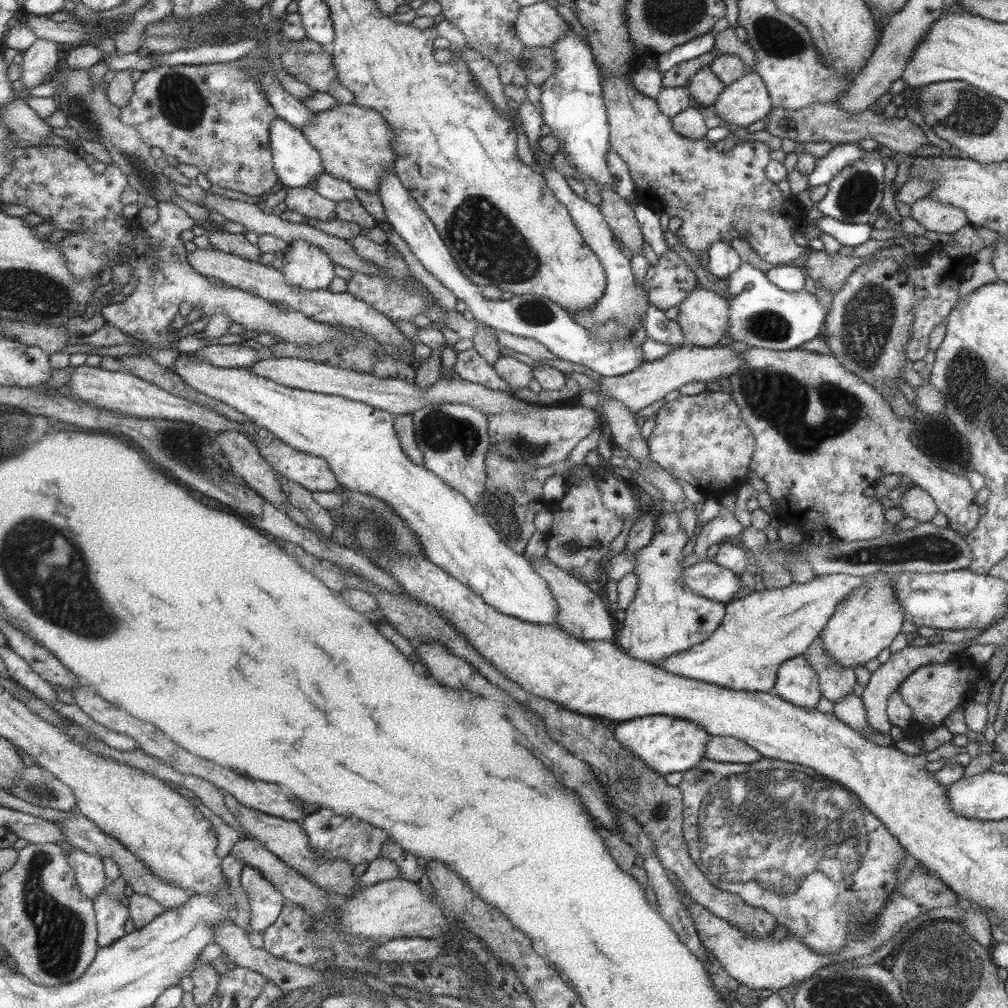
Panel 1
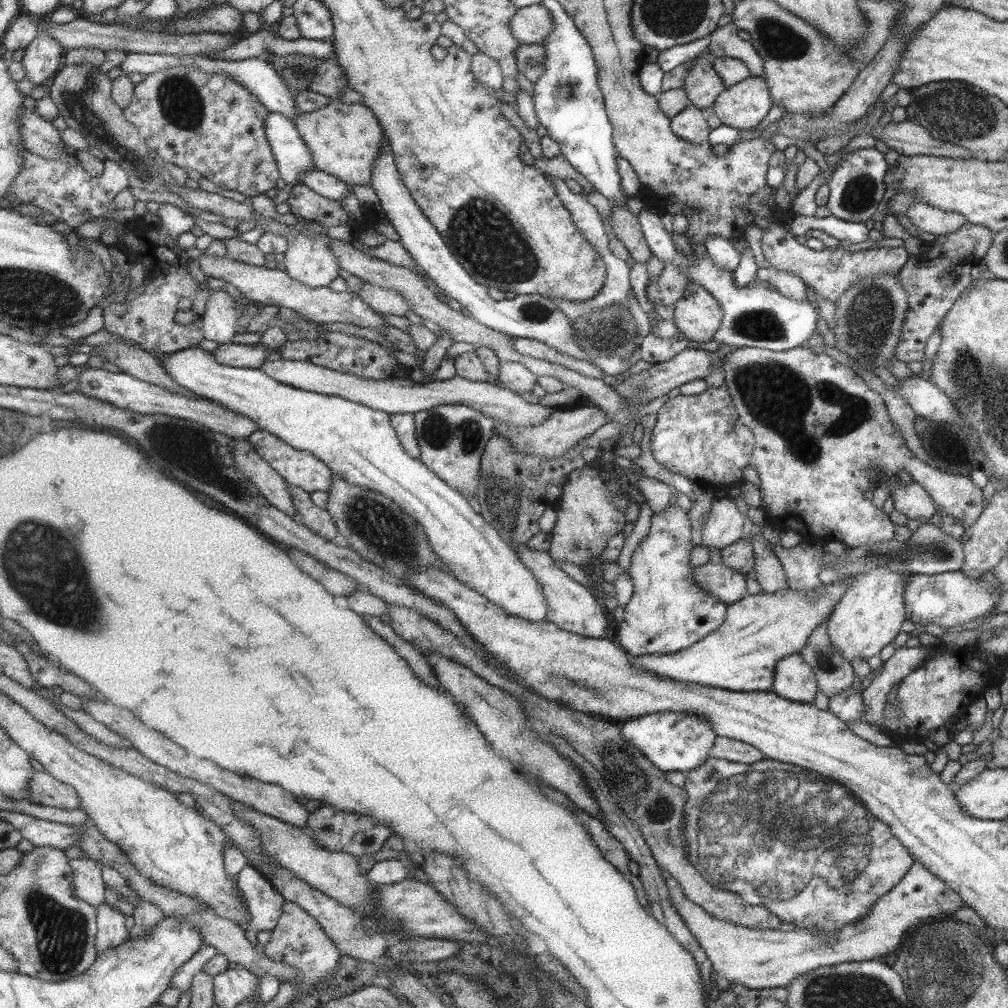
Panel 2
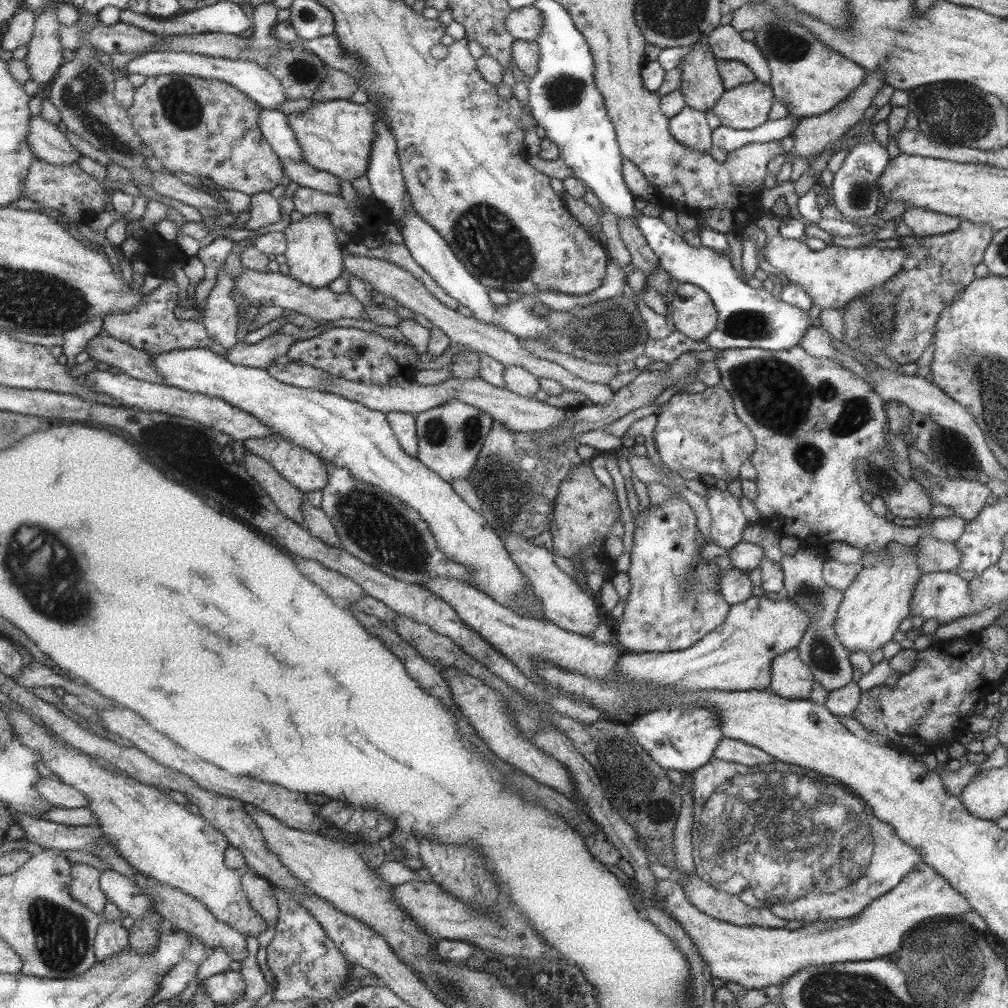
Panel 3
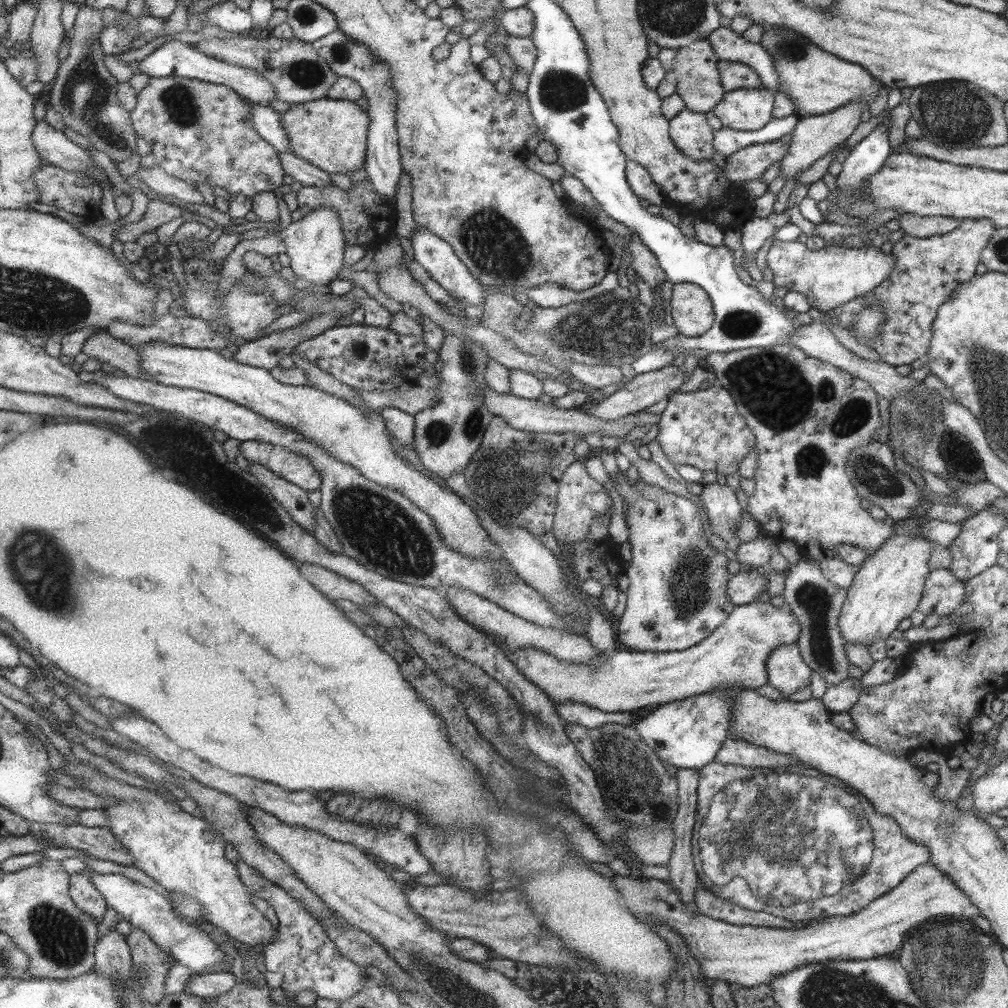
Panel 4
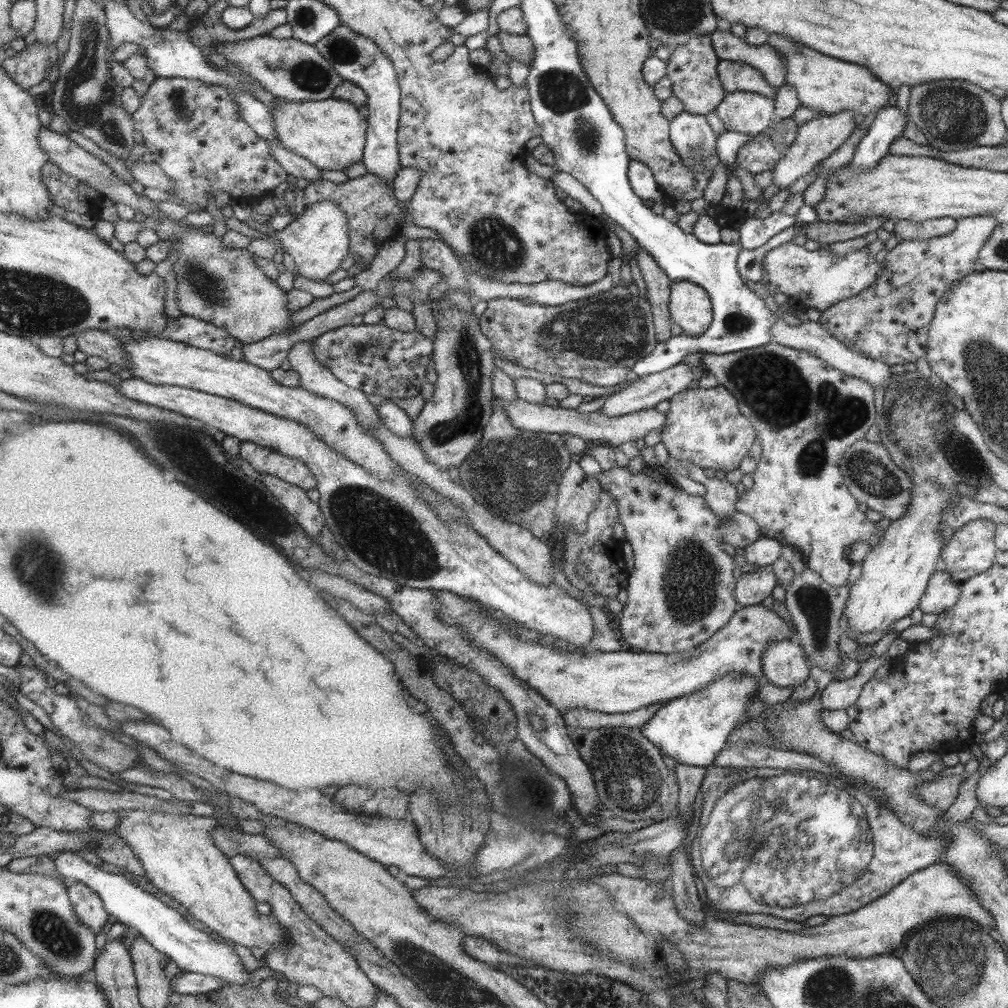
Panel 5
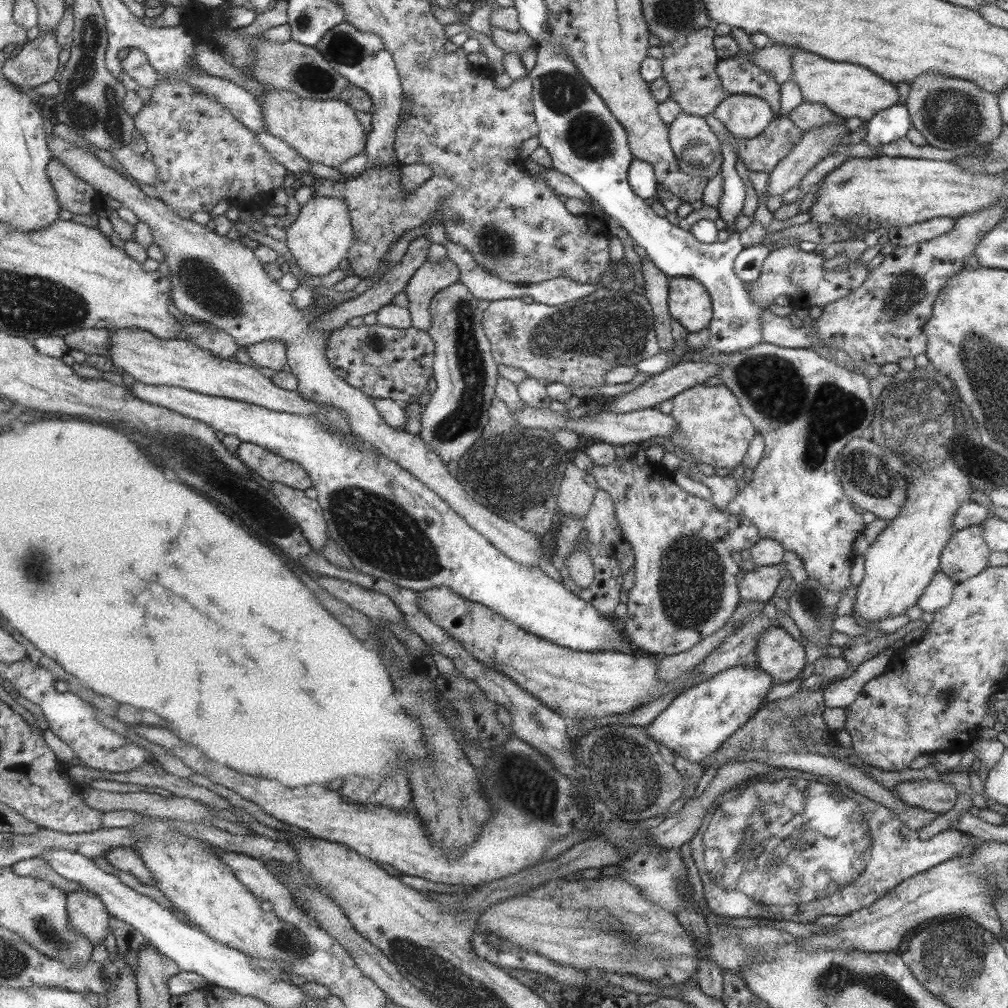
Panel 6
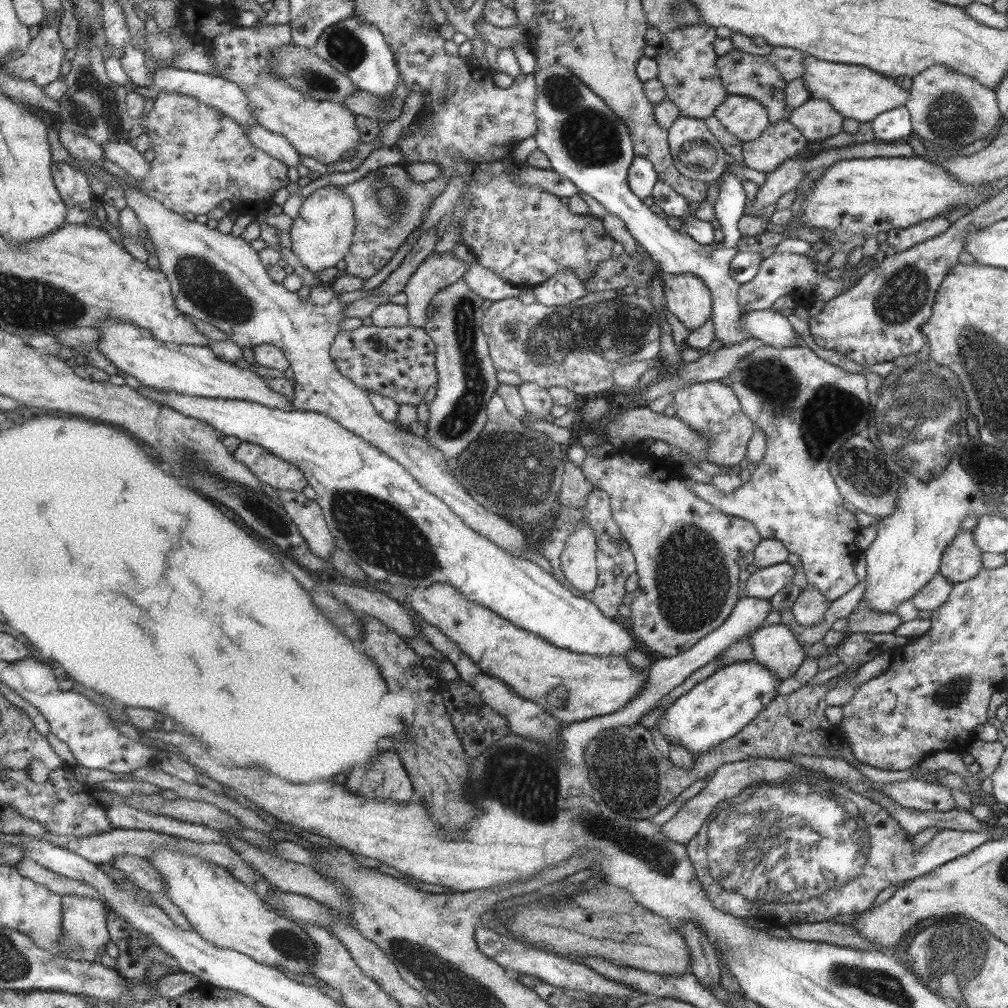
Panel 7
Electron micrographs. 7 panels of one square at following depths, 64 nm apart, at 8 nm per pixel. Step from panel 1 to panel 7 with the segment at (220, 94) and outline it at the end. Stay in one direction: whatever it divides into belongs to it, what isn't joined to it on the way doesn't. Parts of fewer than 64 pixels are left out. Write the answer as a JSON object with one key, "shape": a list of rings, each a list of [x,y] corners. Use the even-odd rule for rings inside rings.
{"shape":[[[159,91],[153,95],[153,106],[143,113],[137,122],[143,128],[143,134],[149,136],[150,149],[154,157],[149,163],[149,172],[136,185],[144,196],[161,203],[171,212],[181,215],[184,212],[207,214],[209,210],[221,205],[233,205],[235,208],[265,204],[273,197],[273,192],[287,184],[287,166],[275,160],[262,149],[255,148],[243,126],[218,109],[209,107],[193,97],[175,91]]]}

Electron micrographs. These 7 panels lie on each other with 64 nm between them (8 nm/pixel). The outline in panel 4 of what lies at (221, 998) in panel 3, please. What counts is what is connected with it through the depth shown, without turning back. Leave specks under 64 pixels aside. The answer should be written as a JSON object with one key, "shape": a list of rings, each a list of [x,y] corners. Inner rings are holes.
{"shape":[[[217,971],[213,973],[192,973],[181,992],[189,992],[197,997],[223,996],[227,994],[237,982],[231,972]]]}

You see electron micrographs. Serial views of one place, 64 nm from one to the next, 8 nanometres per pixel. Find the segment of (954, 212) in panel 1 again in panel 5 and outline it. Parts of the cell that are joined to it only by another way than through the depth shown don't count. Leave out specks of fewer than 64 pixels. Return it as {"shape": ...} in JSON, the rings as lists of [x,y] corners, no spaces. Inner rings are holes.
{"shape":[[[949,217],[925,220],[921,222],[894,221],[893,232],[897,242],[907,240],[927,240],[933,237],[945,236],[957,226],[957,220]]]}

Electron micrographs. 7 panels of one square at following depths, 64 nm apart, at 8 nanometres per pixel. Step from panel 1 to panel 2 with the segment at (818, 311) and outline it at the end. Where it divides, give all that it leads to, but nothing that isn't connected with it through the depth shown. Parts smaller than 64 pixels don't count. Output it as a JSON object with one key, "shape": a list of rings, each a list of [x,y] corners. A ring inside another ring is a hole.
{"shape":[[[644,207],[640,210],[637,217],[639,229],[644,236],[647,248],[663,263],[673,263],[679,267],[691,283],[703,285],[707,291],[714,296],[714,299],[722,307],[722,322],[715,331],[714,341],[721,344],[735,345],[738,347],[753,347],[770,349],[773,352],[781,352],[790,348],[804,346],[815,331],[817,322],[817,311],[811,306],[807,299],[793,300],[783,297],[773,287],[739,286],[734,280],[732,270],[737,266],[740,254],[735,251],[728,239],[721,236],[707,236],[702,242],[705,245],[705,252],[708,256],[690,258],[693,266],[685,268],[685,260],[681,254],[673,250],[669,234],[663,230],[659,220],[647,220],[647,216],[656,216]]]}

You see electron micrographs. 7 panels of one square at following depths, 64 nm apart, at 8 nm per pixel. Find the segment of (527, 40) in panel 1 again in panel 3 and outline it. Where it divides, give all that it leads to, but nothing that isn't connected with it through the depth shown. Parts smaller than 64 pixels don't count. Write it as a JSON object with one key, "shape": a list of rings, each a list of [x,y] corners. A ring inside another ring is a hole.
{"shape":[[[533,5],[510,10],[505,20],[506,31],[514,37],[514,40],[535,41],[542,31],[542,26],[542,12]]]}

